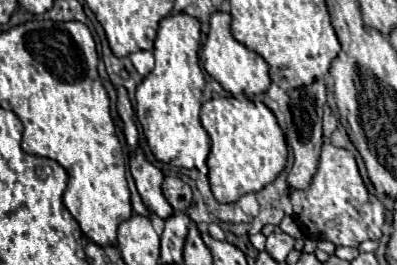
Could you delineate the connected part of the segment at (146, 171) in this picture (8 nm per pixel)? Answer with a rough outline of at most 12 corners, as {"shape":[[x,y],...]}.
{"shape":[[141,149],[131,159],[143,203],[153,215],[175,213],[161,193],[163,173]]}

